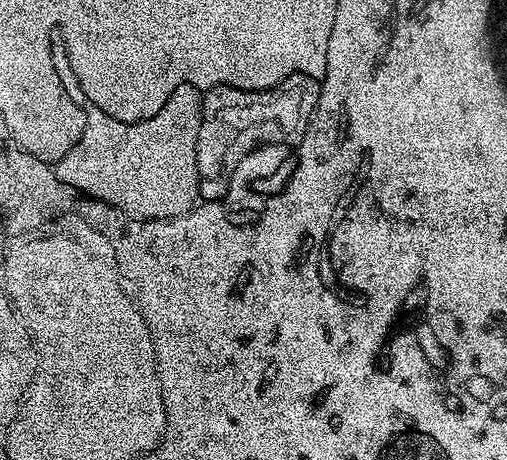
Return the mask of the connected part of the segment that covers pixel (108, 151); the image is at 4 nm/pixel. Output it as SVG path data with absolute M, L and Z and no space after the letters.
M66 36L54 38L53 56L65 91L87 116L85 140L75 145L69 155L54 162L57 179L94 201L103 201L130 214L160 217L183 212L195 196L195 133L175 133L171 104L161 107L157 115L142 118L137 123L115 121L79 88L77 65Z

